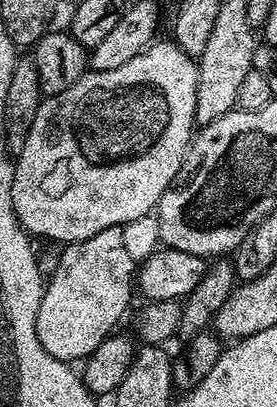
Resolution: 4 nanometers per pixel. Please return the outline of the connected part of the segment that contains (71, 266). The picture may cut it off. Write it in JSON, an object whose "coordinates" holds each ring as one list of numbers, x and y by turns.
{"coordinates":[[112,226,103,228,103,232,95,232,95,236,87,240,68,243,62,249,65,251,57,262,57,271,50,278,48,275,44,283,35,320,35,332,39,336,39,344,43,344,48,354,61,362,80,363,120,327,117,325,120,324,133,294,135,295,135,262,133,266,133,254,125,243,125,233,122,227]]}

